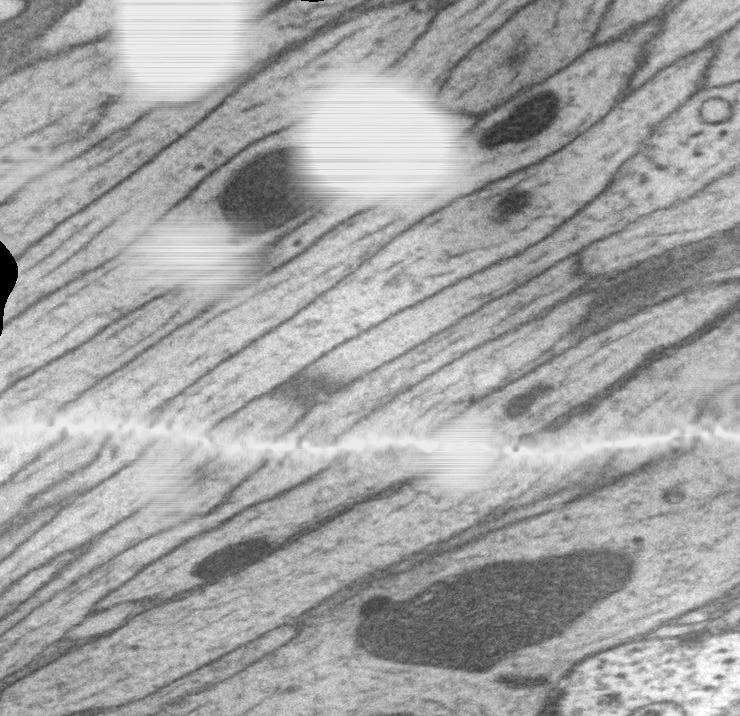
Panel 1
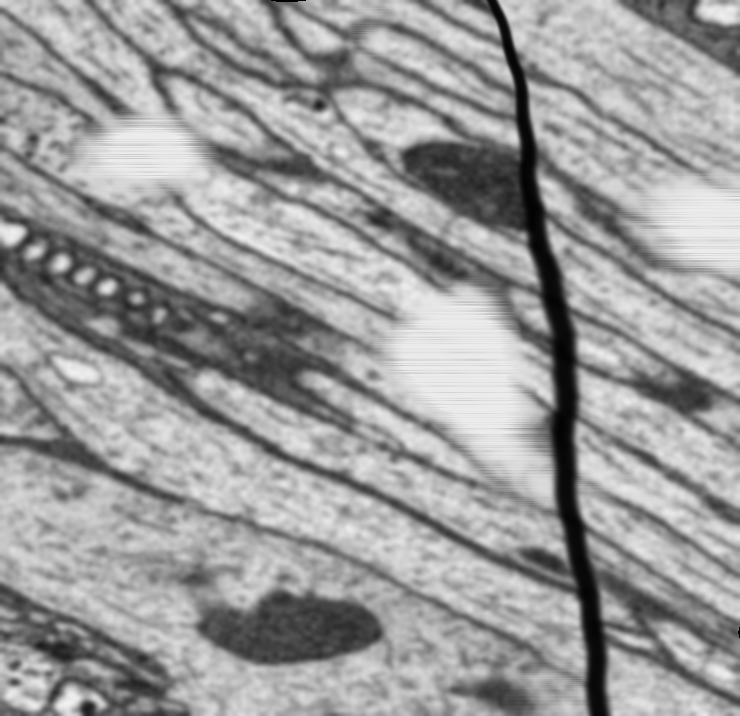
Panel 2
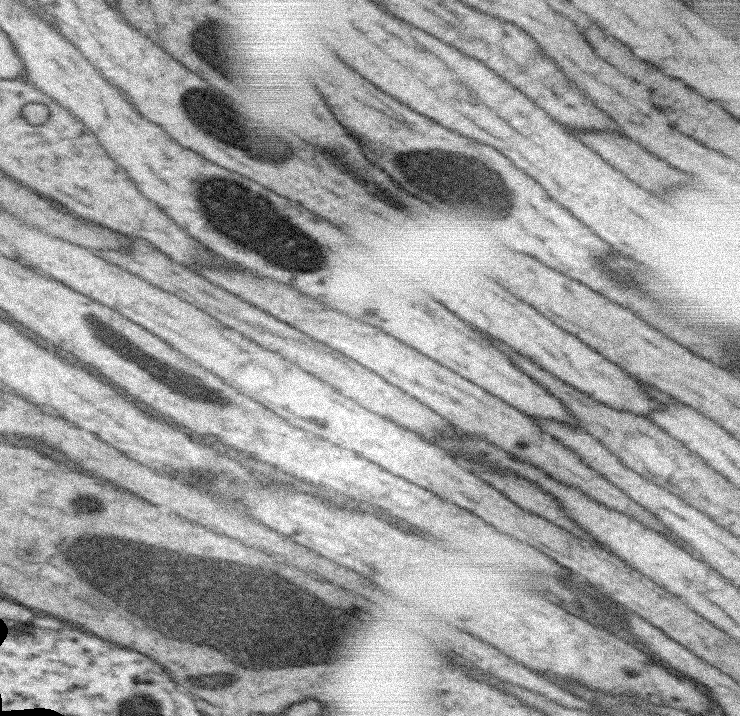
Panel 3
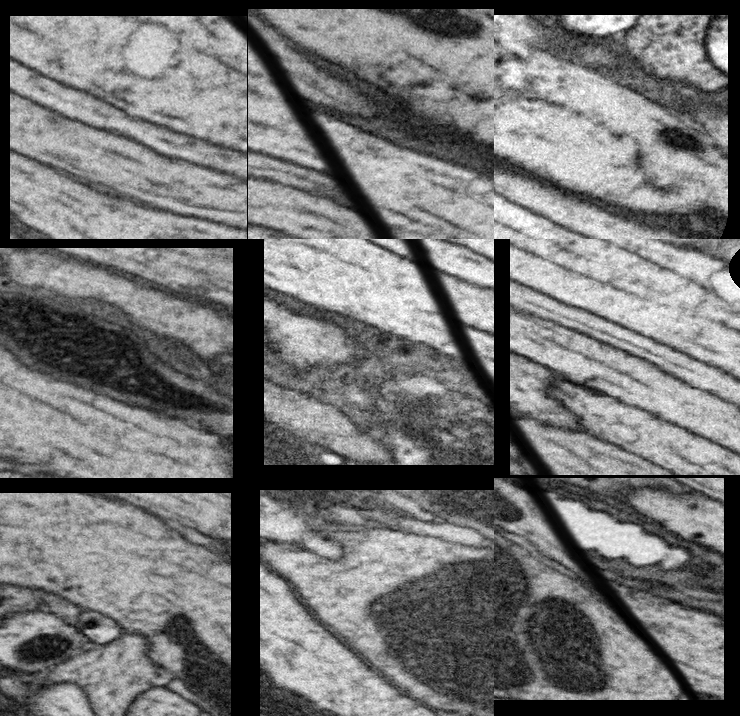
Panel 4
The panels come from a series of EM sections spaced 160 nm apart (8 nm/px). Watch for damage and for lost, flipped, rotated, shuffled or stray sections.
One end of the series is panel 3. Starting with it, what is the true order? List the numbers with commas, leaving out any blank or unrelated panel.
3, 1, 2, 4

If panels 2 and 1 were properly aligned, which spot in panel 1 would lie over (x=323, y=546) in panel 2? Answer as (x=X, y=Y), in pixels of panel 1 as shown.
(x=416, y=548)

